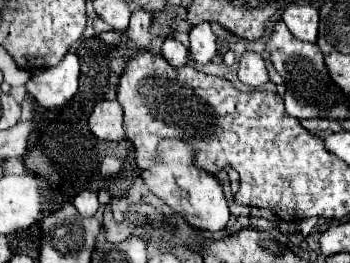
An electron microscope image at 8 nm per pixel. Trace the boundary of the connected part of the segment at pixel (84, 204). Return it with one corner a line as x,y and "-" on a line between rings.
83,190
75,196
73,200
75,208
79,210
81,216
95,216
97,208
99,208
99,202
97,202
97,194
95,192
89,192
89,190

